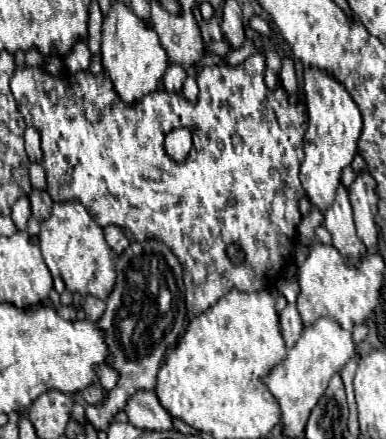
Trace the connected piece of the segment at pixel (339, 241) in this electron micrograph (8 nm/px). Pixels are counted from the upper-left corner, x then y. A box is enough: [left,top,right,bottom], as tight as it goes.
[324,184,366,258]

